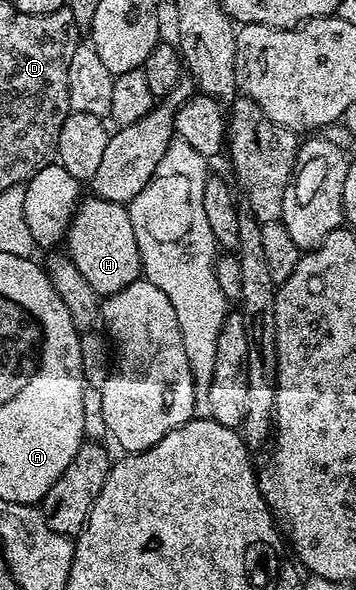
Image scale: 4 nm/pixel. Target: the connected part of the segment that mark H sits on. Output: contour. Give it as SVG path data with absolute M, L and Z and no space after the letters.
M96 197L82 198L67 232L69 260L83 273L83 278L98 297L108 297L127 289L142 278L139 241L135 241L135 228L131 226L128 206Z

